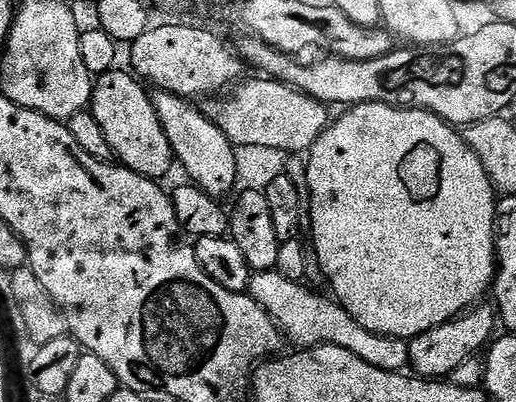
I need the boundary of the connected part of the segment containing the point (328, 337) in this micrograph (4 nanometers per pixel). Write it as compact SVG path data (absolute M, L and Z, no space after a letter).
M253 272L252 281L248 284L247 295L257 300L276 322L285 337L288 336L301 349L317 348L319 344L342 346L342 350L350 350L350 354L358 354L362 362L370 362L370 366L378 366L378 370L387 372L404 372L409 367L408 341L393 336L379 336L366 326L358 326L354 318L350 318L341 304L335 299L313 290L307 283L286 278L281 272Z

